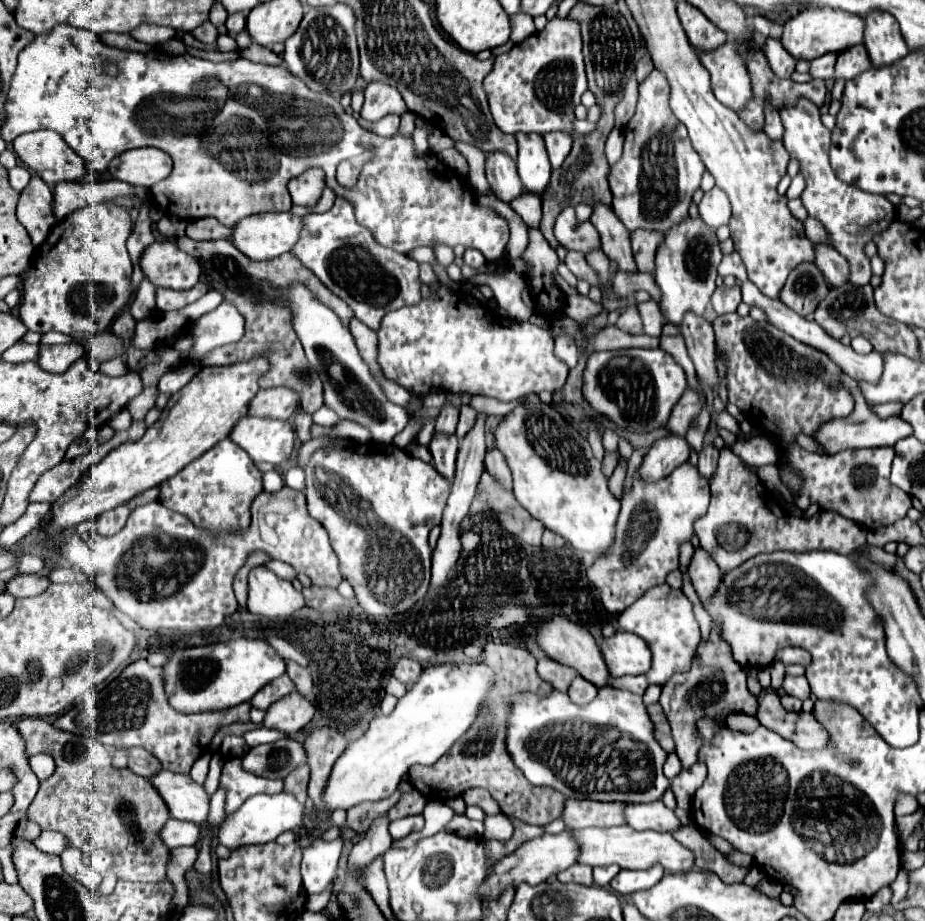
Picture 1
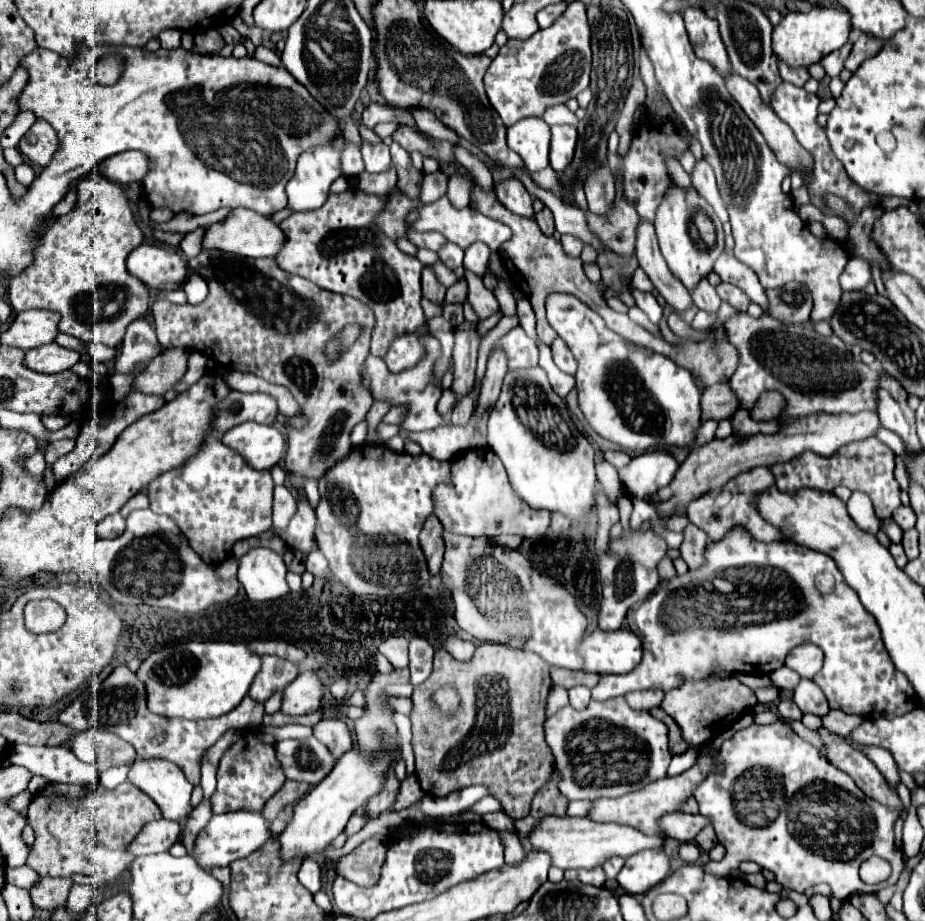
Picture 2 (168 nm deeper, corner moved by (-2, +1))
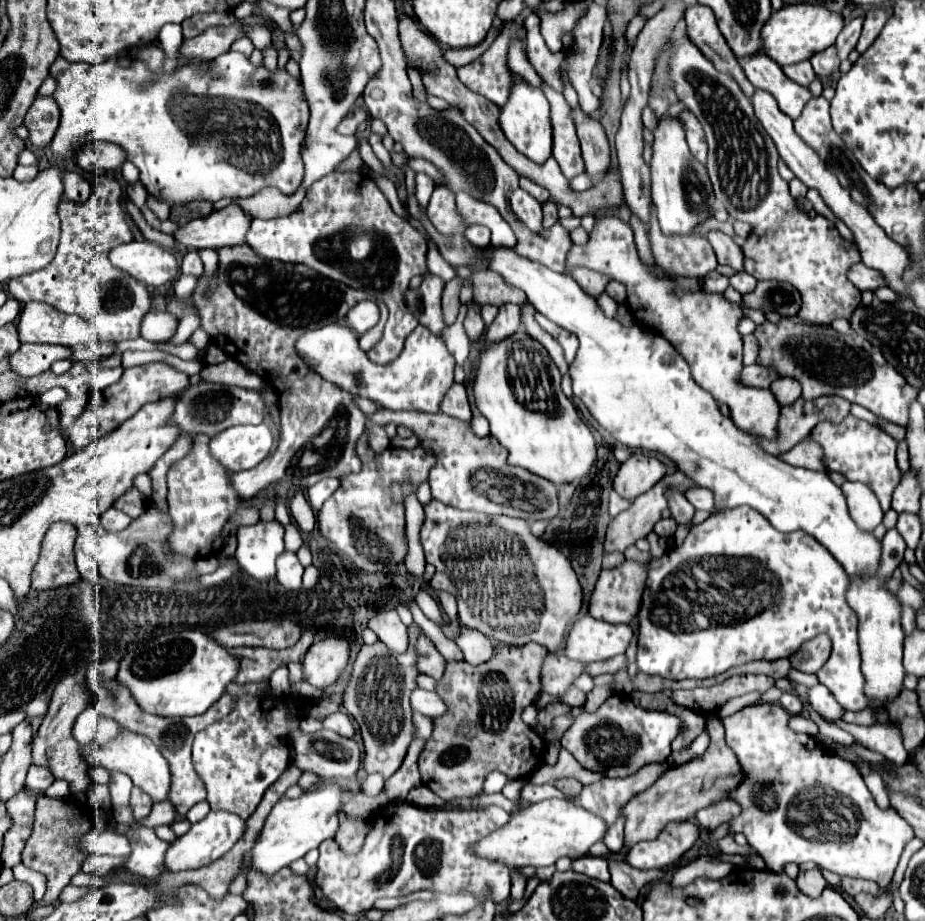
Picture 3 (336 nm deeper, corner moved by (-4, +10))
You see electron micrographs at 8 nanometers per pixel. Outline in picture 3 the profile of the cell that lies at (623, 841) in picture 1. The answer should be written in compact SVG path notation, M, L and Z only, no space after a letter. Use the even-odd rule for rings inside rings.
M549 799L541 803L533 803L511 815L509 823L489 833L481 841L477 841L471 849L477 857L497 861L507 865L509 869L521 869L527 865L543 867L553 865L559 857L577 859L587 853L587 849L605 837L607 829L603 819L589 813L581 805L567 799Z

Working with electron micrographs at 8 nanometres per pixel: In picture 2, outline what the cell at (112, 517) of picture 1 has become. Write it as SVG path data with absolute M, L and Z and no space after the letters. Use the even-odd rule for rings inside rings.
M111 514L97 524L97 534L101 538L117 538L125 532L125 518L121 514Z

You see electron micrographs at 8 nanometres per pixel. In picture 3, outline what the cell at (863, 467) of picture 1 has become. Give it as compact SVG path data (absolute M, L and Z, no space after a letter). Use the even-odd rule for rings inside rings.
M847 415L841 423L831 423L831 421L823 421L819 423L811 435L811 441L821 443L821 447L825 449L825 467L829 471L837 471L843 473L847 477L847 481L859 481L859 483L869 483L869 487L873 489L873 493L877 495L881 509L889 511L891 509L891 493L897 487L899 479L901 479L901 471L897 467L897 459L895 459L895 439L889 437L885 431L881 431L879 427L861 421L853 415Z

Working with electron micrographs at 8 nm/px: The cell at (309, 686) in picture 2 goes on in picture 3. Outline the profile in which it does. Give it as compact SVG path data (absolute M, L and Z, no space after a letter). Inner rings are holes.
M329 635L313 643L303 659L303 679L319 689L333 685L349 663L349 641L337 635Z

